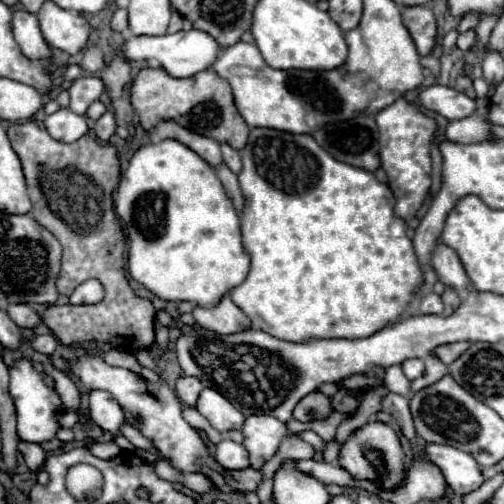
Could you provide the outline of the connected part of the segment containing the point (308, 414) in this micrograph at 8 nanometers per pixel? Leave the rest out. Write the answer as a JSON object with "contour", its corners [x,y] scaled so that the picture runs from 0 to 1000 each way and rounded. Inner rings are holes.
{"contour":[[[623,776],[591,796],[583,808],[583,831],[591,835],[615,835],[615,831],[647,831],[659,819],[655,792],[639,784],[635,776]]]}

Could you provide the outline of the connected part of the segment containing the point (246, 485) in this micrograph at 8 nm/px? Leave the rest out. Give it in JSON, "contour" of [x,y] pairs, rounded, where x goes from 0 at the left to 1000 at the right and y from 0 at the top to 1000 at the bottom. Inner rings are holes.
{"contour":[[[492,927],[492,931],[480,931],[480,935],[444,935],[440,938],[448,946],[448,954],[456,958],[456,966],[464,974],[476,974],[476,978],[488,978],[488,974],[508,974],[516,954],[520,954],[520,938]]]}

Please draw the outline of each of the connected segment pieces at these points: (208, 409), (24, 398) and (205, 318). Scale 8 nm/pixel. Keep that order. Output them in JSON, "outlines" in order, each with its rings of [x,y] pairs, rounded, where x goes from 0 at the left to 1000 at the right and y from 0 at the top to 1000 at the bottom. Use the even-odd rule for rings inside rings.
{"outlines":[[[[409,768],[397,776],[389,812],[417,835],[425,851],[437,859],[456,855],[456,851],[476,851],[484,839],[484,823],[433,776]]],[[[40,712],[20,732],[20,784],[32,804],[32,827],[36,827],[36,863],[44,875],[63,879],[87,879],[111,867],[115,831],[127,823],[123,796],[115,780],[87,764],[79,740],[67,732],[67,724],[56,712]]],[[[444,585],[425,609],[389,605],[381,617],[389,641],[405,653],[417,653],[433,665],[452,665],[468,657],[484,657],[496,649],[492,629],[460,601],[456,585]]]]}

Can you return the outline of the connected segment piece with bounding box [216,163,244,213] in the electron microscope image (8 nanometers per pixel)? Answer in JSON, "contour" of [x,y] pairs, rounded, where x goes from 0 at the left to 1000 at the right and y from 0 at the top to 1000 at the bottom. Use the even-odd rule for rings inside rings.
{"contour":[[[437,323],[437,327],[429,331],[429,347],[433,347],[433,355],[440,359],[440,367],[444,367],[444,375],[448,375],[452,391],[460,395],[460,403],[464,403],[468,419],[472,419],[472,423],[480,423],[484,391],[480,391],[476,371],[472,371],[472,351],[468,351],[468,347],[464,347],[464,343],[444,327],[444,323]]]}

